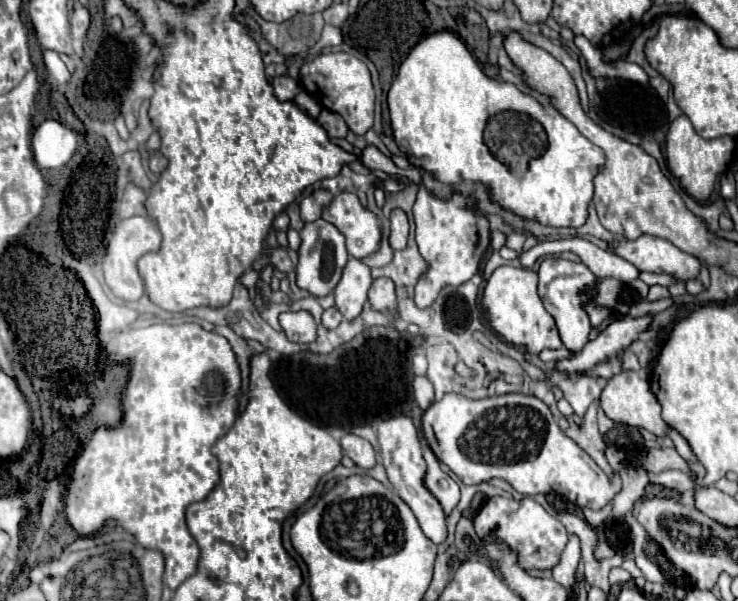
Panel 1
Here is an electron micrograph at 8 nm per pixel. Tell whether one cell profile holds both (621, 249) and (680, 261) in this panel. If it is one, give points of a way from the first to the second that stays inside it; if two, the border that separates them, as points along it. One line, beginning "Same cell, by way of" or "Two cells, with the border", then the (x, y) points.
Same cell, by way of (645, 265)

